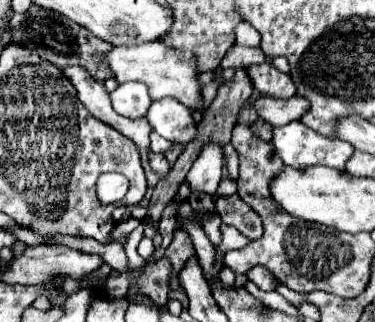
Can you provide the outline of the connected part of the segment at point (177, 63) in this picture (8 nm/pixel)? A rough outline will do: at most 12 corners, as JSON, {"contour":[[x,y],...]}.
{"contour":[[159,41],[113,47],[101,59],[117,83],[153,99],[201,107],[195,59]]}

